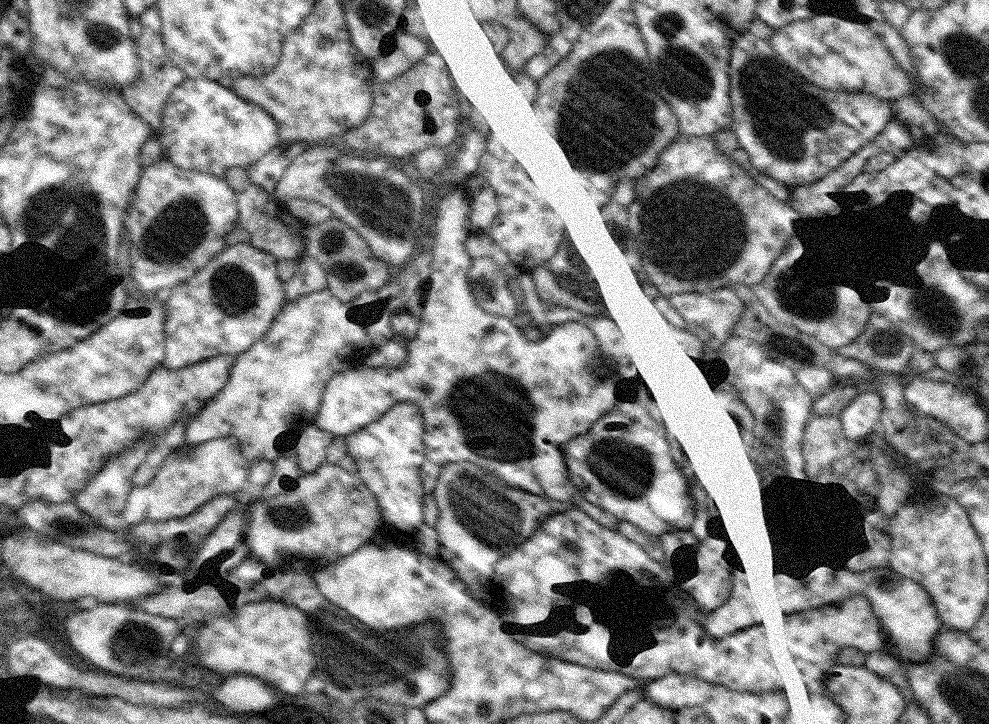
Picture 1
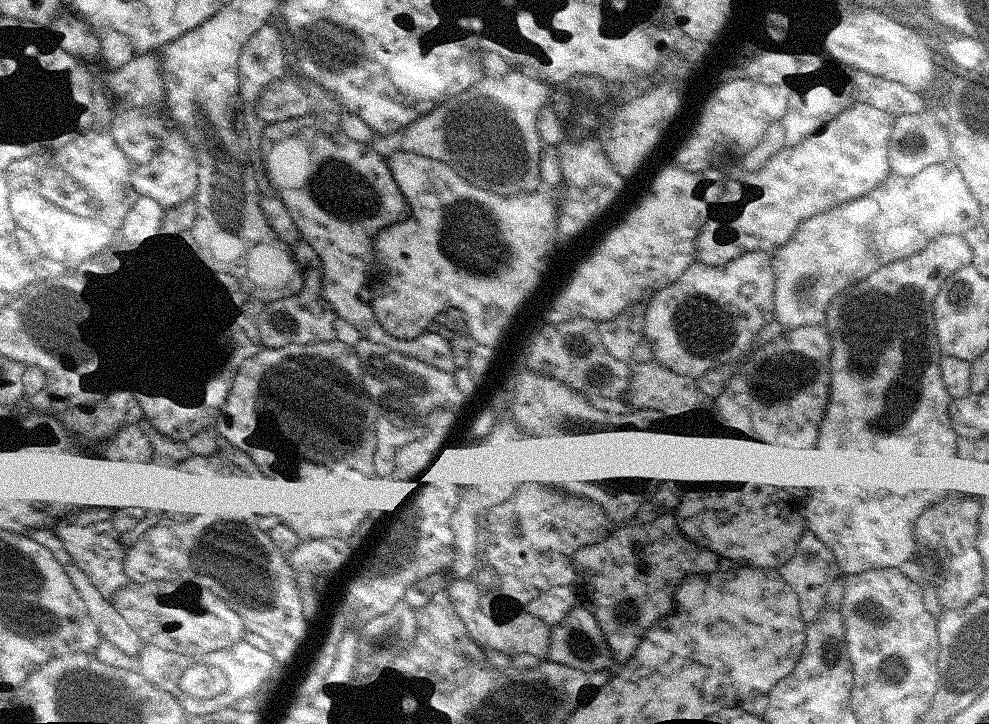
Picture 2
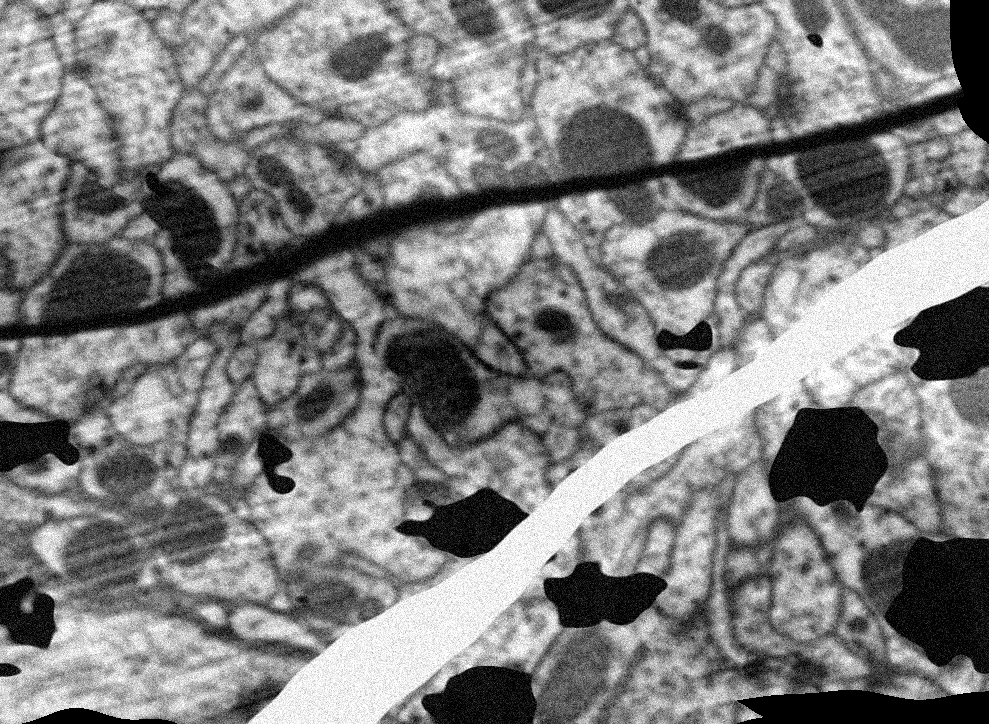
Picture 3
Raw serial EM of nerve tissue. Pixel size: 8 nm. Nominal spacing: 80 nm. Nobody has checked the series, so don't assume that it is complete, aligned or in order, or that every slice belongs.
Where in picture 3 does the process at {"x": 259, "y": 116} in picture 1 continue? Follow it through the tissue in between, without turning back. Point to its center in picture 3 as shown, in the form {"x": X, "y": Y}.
{"x": 136, "y": 81}

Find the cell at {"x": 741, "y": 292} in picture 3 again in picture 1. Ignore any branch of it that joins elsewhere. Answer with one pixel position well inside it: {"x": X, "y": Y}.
{"x": 862, "y": 417}

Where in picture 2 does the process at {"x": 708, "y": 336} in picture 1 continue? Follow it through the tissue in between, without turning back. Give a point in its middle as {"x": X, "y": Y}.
{"x": 308, "y": 318}

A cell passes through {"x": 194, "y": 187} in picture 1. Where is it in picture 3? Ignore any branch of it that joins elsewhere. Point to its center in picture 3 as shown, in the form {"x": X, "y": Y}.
{"x": 79, "y": 155}

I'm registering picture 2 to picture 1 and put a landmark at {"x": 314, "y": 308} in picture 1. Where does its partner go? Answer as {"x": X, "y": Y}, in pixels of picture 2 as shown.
{"x": 615, "y": 309}

